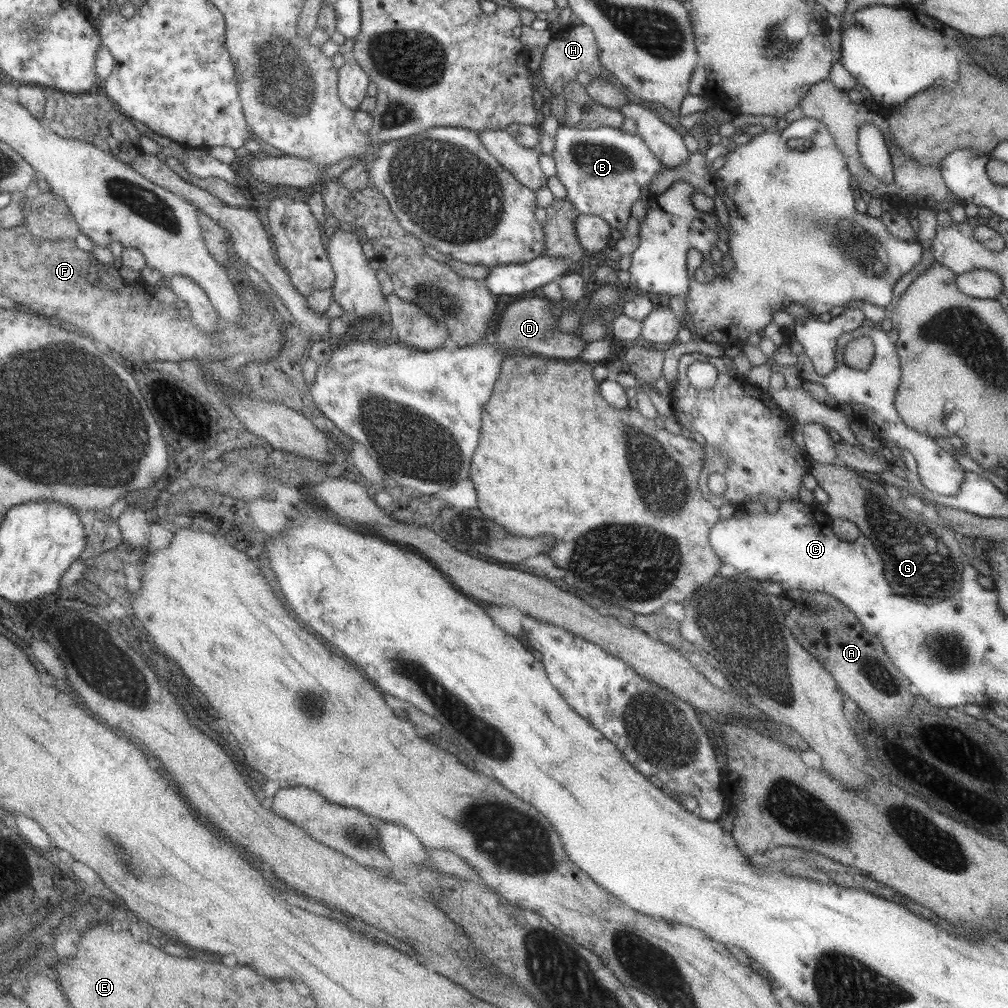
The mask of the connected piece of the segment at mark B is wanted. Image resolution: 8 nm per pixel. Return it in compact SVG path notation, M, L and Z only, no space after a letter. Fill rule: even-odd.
M563 124L559 125L554 141L555 148L551 155L557 170L556 177L567 192L565 200L573 206L578 214L602 218L609 228L620 230L623 234L631 219L629 208L638 200L641 188L651 184L652 176L659 170L663 170L659 159L653 156L637 134L626 134L619 127L598 126L598 128L583 128L581 130Z

